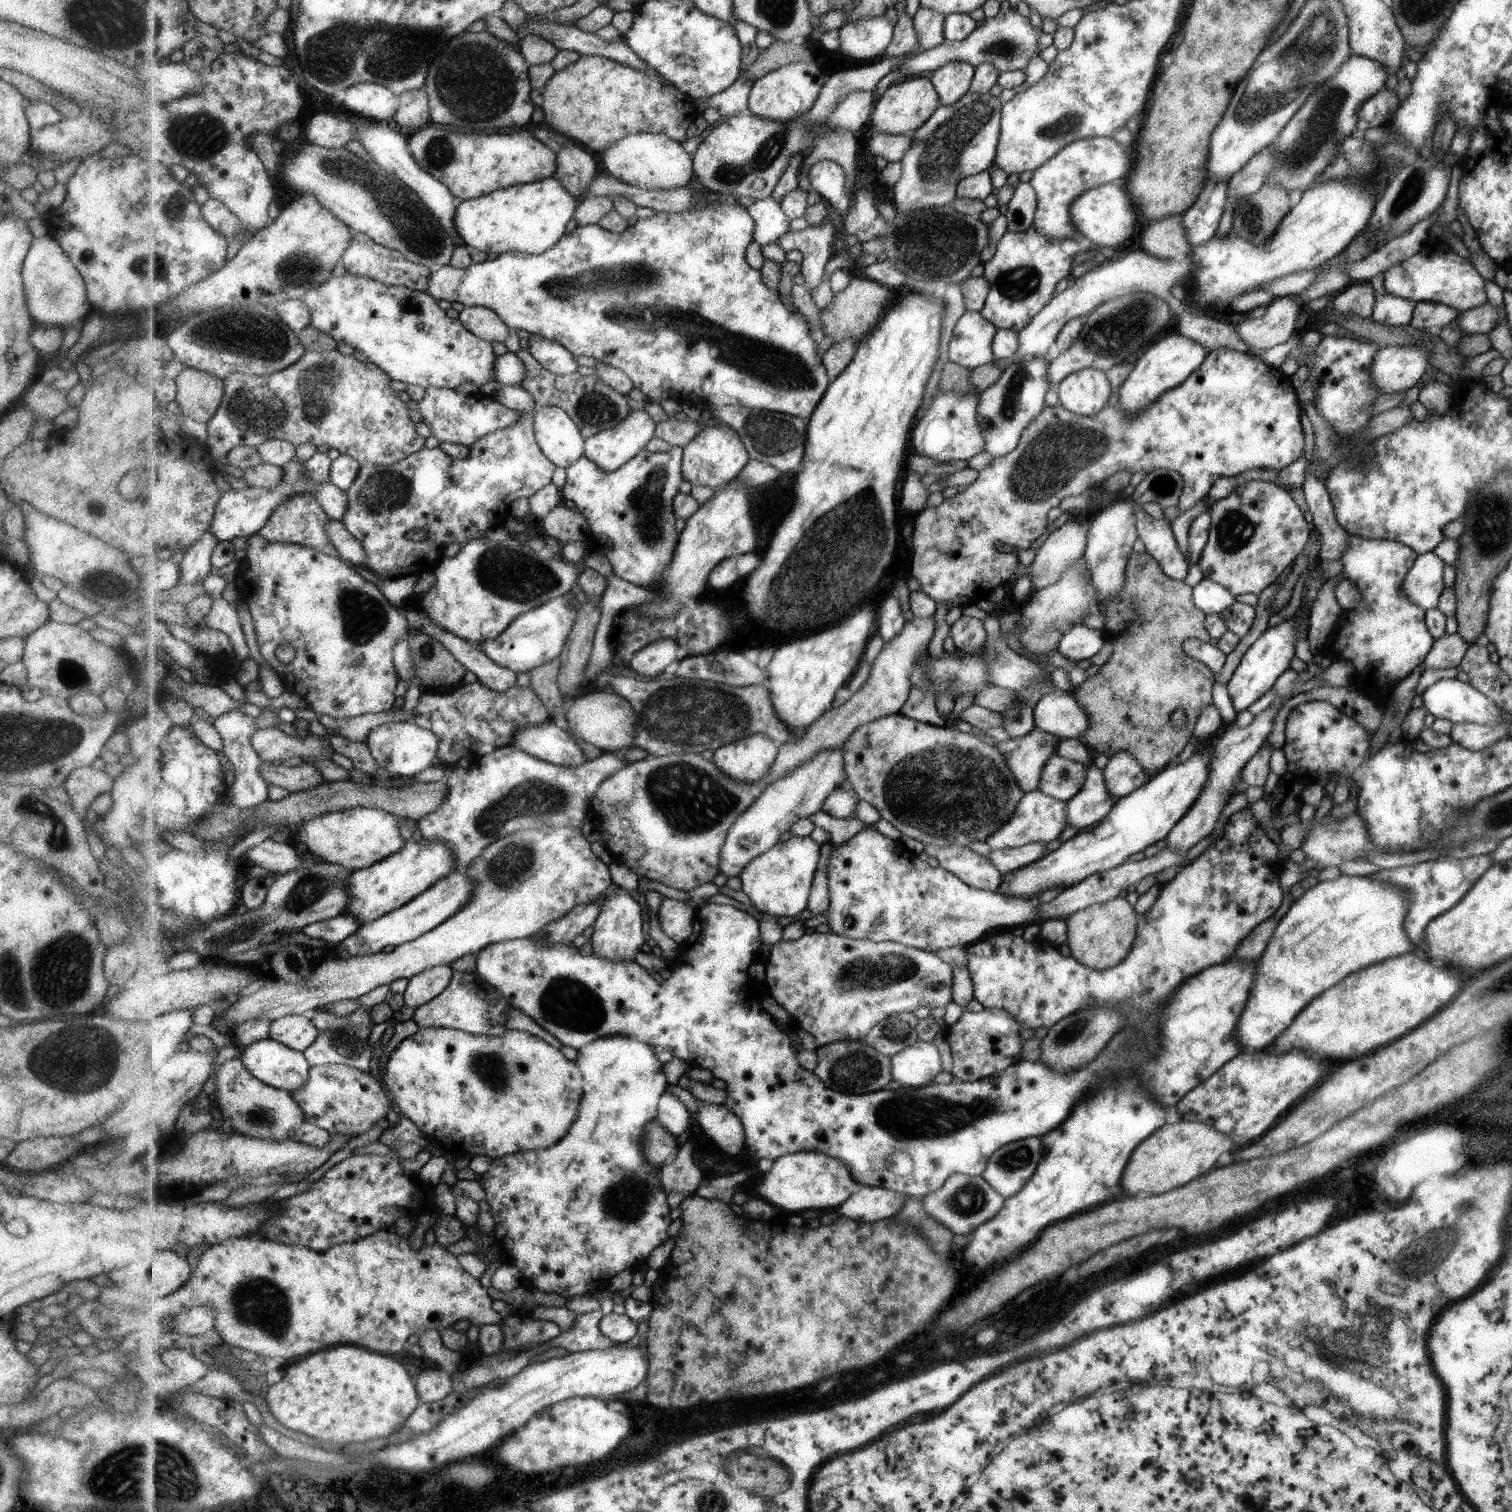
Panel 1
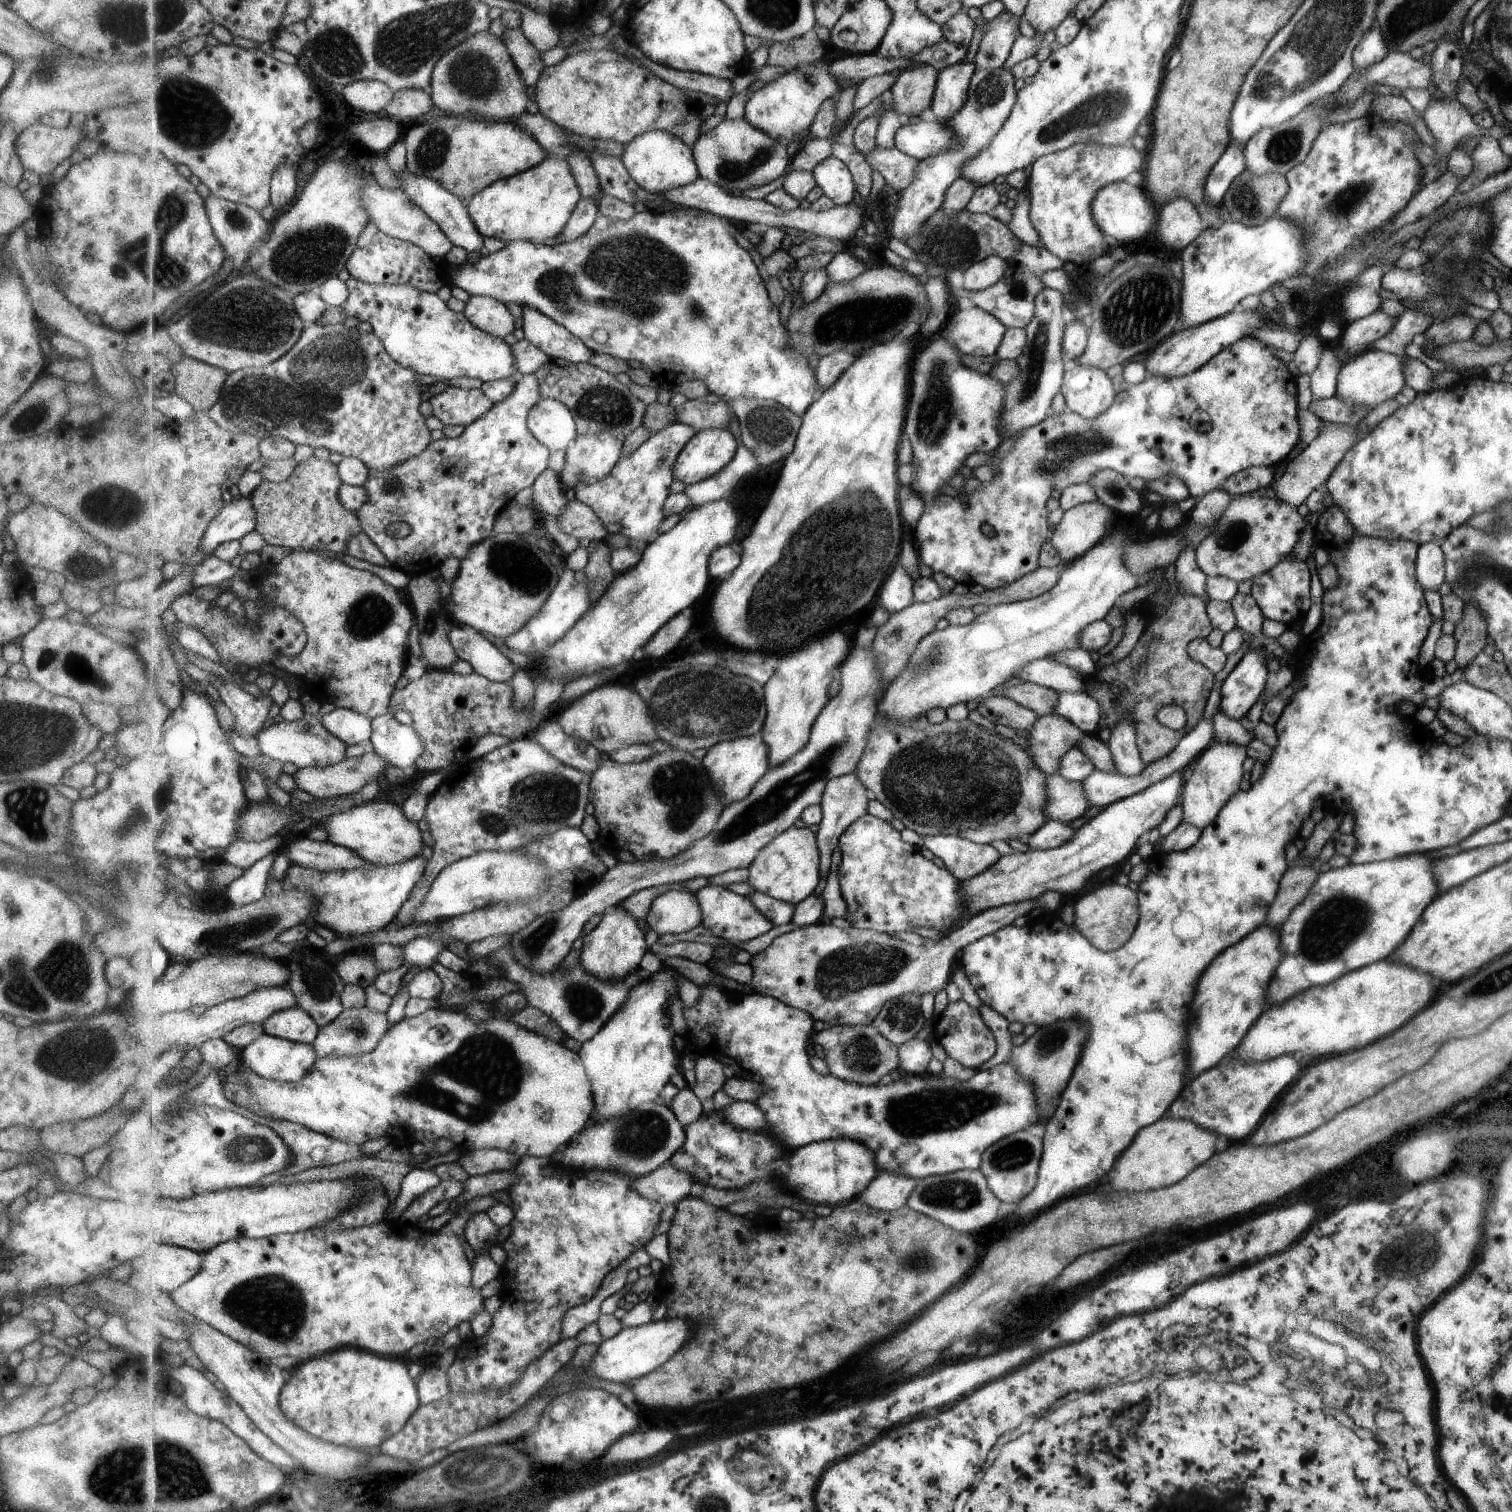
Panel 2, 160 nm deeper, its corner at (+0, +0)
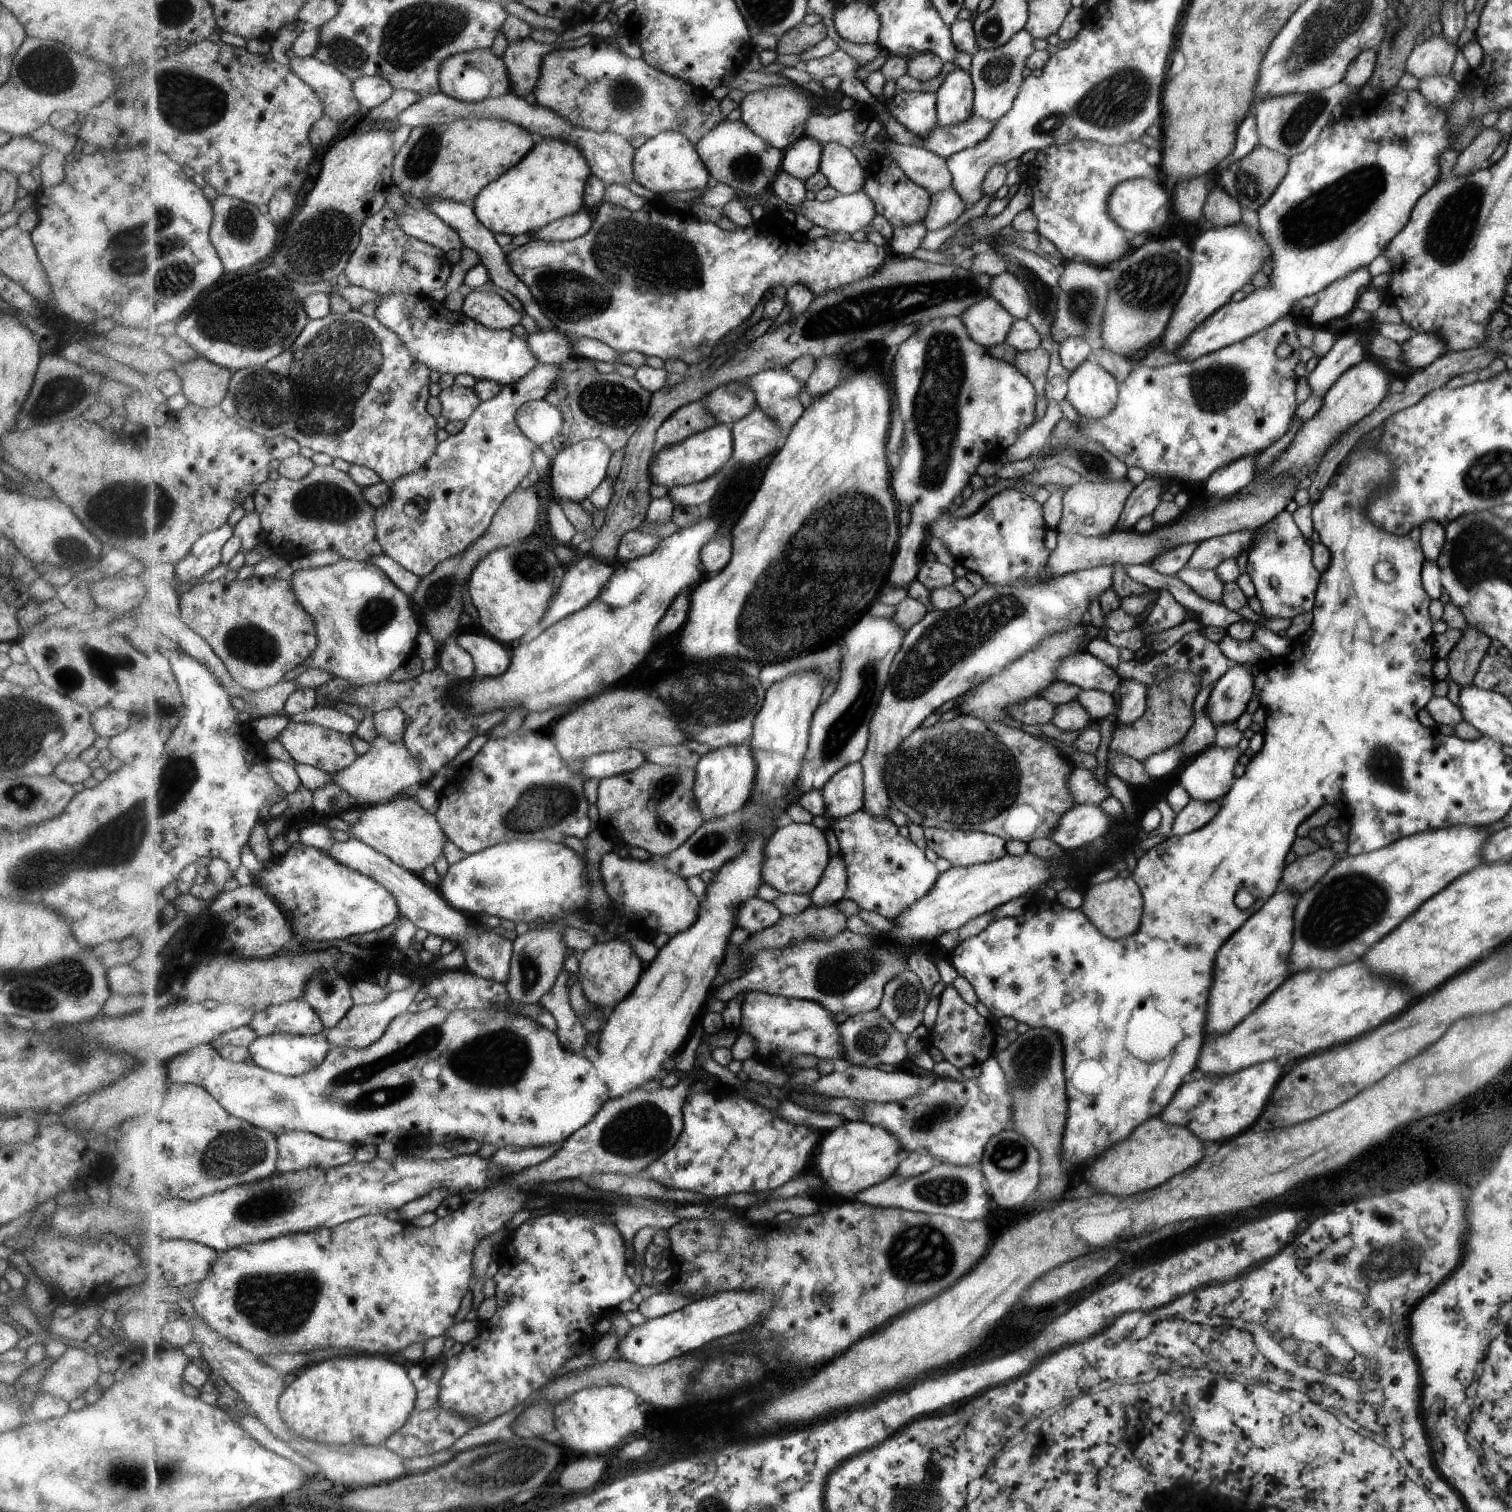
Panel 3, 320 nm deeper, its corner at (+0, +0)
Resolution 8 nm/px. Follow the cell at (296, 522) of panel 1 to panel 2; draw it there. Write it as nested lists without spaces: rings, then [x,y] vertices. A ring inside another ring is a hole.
[[[311,456],[301,461],[287,480],[262,480],[251,494],[257,509],[257,532],[268,544],[275,546],[287,546],[297,551],[347,553],[351,538],[363,531],[363,525],[357,512],[344,507],[340,501],[344,482],[338,470],[338,464]]]

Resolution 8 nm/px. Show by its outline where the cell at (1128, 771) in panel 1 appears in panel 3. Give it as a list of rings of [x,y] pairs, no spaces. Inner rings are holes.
[[[1123,679],[1118,687],[1119,701],[1115,713],[1116,724],[1129,726],[1145,711],[1145,686],[1133,679]]]

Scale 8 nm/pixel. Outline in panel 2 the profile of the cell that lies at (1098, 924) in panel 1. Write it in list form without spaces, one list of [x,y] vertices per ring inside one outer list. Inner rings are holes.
[[[1113,881],[1095,884],[1093,890],[1079,896],[1072,903],[1073,926],[1087,940],[1102,951],[1119,948],[1134,932],[1138,922],[1138,897],[1129,887],[1119,885]]]

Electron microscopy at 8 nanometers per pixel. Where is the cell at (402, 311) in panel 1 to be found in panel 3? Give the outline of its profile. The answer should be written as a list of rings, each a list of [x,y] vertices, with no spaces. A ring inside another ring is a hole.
[[[397,290],[380,297],[381,300],[375,304],[375,318],[393,330],[415,360],[427,364],[431,371],[449,373],[454,377],[468,374],[476,381],[499,382],[505,387],[522,380],[540,364],[527,342],[528,335],[519,336],[509,329],[488,328],[467,317],[463,311],[451,312],[443,301],[433,300],[427,295]]]

